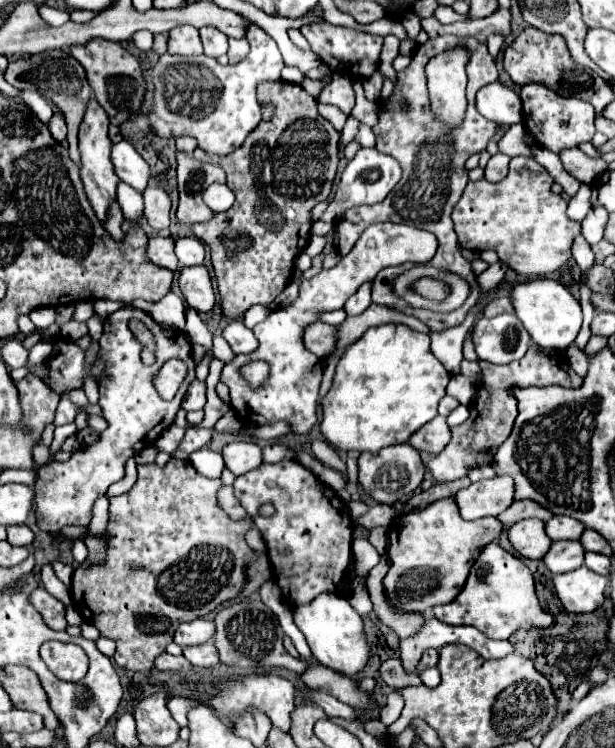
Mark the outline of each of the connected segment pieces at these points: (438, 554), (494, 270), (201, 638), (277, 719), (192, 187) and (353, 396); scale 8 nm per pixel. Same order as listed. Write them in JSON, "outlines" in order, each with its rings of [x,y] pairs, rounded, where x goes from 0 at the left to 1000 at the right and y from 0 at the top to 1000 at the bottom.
{"outlines":[[[[738,663],[709,668],[680,684],[647,687],[631,709],[631,746],[637,754],[624,773],[624,786],[634,807],[654,818],[696,821],[702,810],[738,802],[751,789],[780,733],[810,719],[816,709],[816,698],[803,690],[771,698],[754,695],[745,687]]],[[[807,350],[807,353],[793,356],[793,358],[777,369],[777,382],[784,382],[784,393],[790,393],[790,390],[797,390],[800,385],[807,385],[807,382],[816,377],[823,361],[826,361],[826,356],[816,353],[816,350]]],[[[319,826],[312,832],[302,832],[296,837],[289,837],[283,858],[293,864],[319,864],[319,861],[332,861],[332,858],[345,858],[348,856],[348,832],[335,829],[335,826]]],[[[397,904],[397,906],[377,906],[377,909],[367,909],[367,912],[358,912],[351,914],[358,917],[358,925],[341,936],[341,944],[348,944],[364,960],[371,960],[371,955],[377,949],[400,949],[403,944],[420,944],[439,963],[442,963],[442,971],[468,979],[472,976],[472,955],[478,949],[478,925],[481,920],[475,917],[475,912],[455,906],[455,904]]],[[[299,203],[286,206],[289,214],[289,254],[293,254],[293,273],[289,273],[289,294],[296,299],[319,299],[338,297],[348,291],[348,283],[328,270],[328,254],[335,254],[348,243],[364,243],[364,227],[351,219],[325,217]]],[[[657,433],[608,436],[559,468],[546,489],[537,524],[524,535],[524,580],[559,604],[615,604],[624,596],[657,594],[712,553],[709,543],[728,511],[732,500],[699,471],[699,449]]]]}

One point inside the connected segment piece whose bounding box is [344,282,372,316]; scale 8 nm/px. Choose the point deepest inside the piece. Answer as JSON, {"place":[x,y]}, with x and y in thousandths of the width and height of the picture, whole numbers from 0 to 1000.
{"place":[584,404]}

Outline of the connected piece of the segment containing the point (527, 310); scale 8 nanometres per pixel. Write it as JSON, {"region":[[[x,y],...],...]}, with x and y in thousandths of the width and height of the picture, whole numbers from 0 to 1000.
{"region":[[[891,372],[839,380],[833,385],[829,398],[836,406],[839,422],[849,428],[865,455],[878,465],[920,468],[927,460],[933,460],[946,436],[946,414],[943,414],[943,404],[927,393],[927,388],[917,380]]]}

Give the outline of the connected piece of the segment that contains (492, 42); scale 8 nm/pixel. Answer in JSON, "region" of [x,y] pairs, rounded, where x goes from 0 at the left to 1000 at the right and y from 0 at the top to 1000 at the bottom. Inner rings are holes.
{"region":[[[803,45],[803,48],[797,48],[793,51],[793,67],[797,67],[797,72],[800,72],[800,78],[803,80],[810,80],[810,72],[813,72],[813,67],[816,67],[816,61],[820,61],[820,48],[813,48],[813,45]]]}

